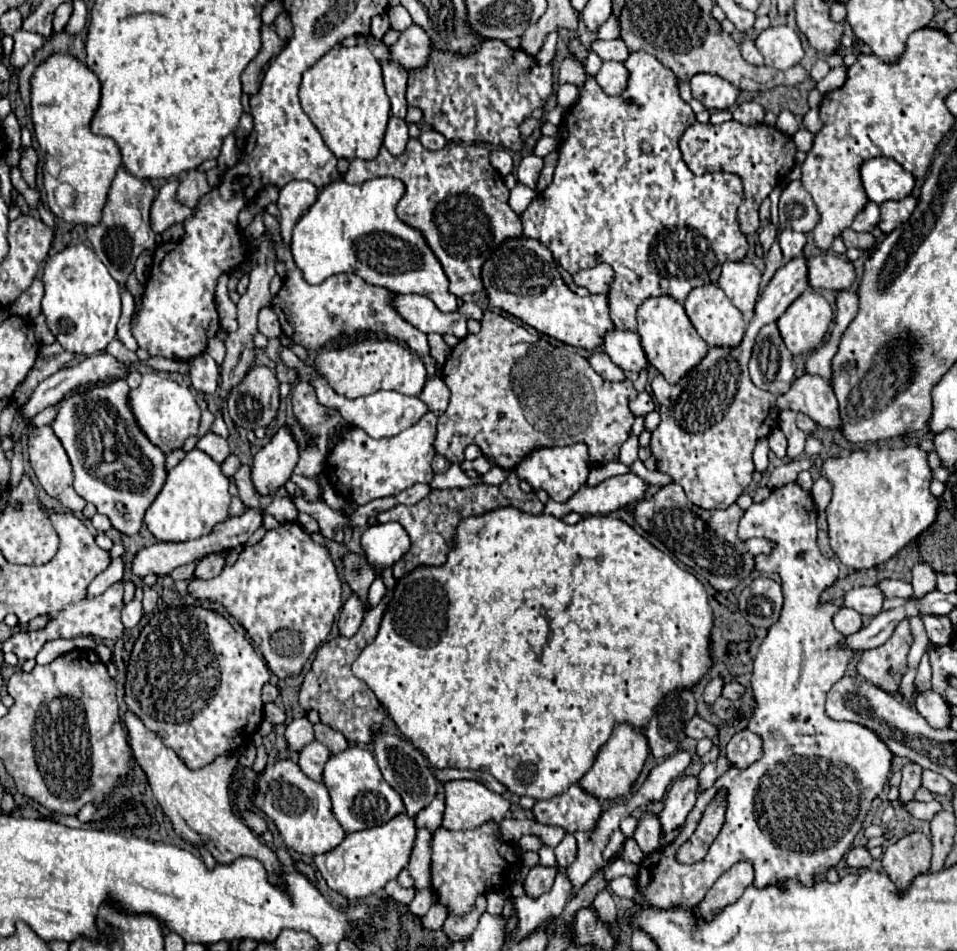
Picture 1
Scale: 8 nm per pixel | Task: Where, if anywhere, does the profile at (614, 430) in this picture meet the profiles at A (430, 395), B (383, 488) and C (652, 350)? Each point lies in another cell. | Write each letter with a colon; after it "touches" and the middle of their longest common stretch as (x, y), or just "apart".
A: touches (449, 397)
B: touches (434, 436)
C: apart

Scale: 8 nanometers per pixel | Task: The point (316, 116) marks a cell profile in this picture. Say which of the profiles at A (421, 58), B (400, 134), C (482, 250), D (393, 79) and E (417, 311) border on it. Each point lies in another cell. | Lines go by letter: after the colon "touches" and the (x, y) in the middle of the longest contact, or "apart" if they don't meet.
A: touches (373, 54)
B: touches (385, 130)
C: touches (370, 158)
D: touches (385, 89)
E: apart

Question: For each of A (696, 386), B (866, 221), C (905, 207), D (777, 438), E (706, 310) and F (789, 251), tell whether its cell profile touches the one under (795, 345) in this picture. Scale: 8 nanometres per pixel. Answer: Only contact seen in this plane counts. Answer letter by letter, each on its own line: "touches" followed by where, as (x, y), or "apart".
A: touches (792, 302)
B: apart
C: apart
D: apart
E: apart
F: apart

